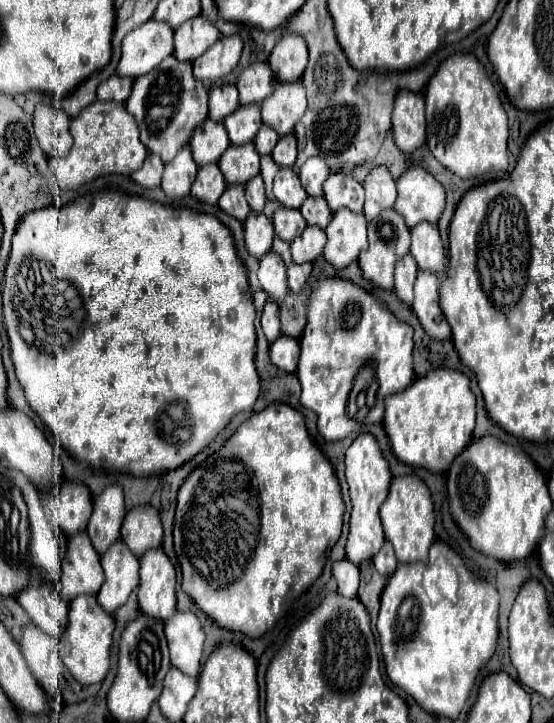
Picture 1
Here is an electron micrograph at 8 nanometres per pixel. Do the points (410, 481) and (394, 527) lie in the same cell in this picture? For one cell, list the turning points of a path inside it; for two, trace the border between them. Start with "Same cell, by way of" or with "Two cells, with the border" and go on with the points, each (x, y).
Same cell, by way of (393, 489)

